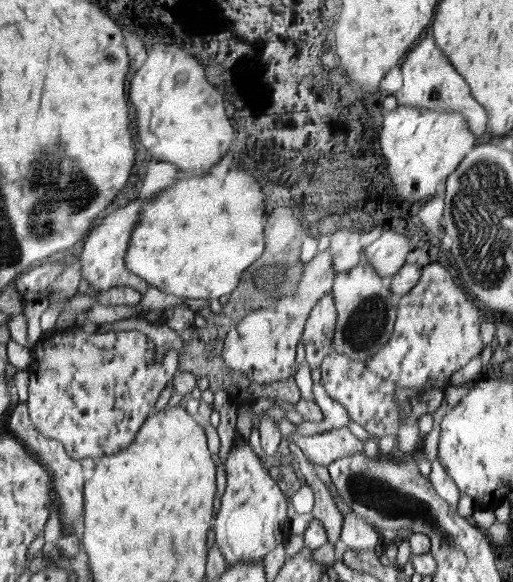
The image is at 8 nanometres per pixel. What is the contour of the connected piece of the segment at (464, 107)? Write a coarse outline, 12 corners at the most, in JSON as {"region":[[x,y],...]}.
{"region":[[431,30],[401,62],[398,104],[461,112],[478,138],[489,112]]}

